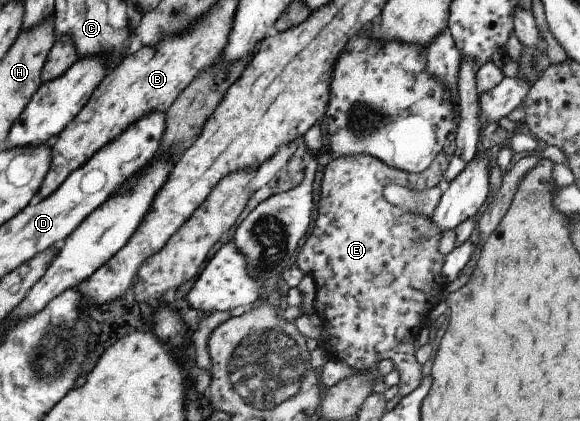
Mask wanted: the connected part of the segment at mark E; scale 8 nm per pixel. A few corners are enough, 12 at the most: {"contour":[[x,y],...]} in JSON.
{"contour":[[368,155],[326,163],[296,266],[328,360],[393,362],[444,300],[441,232],[383,200],[441,184]]}

